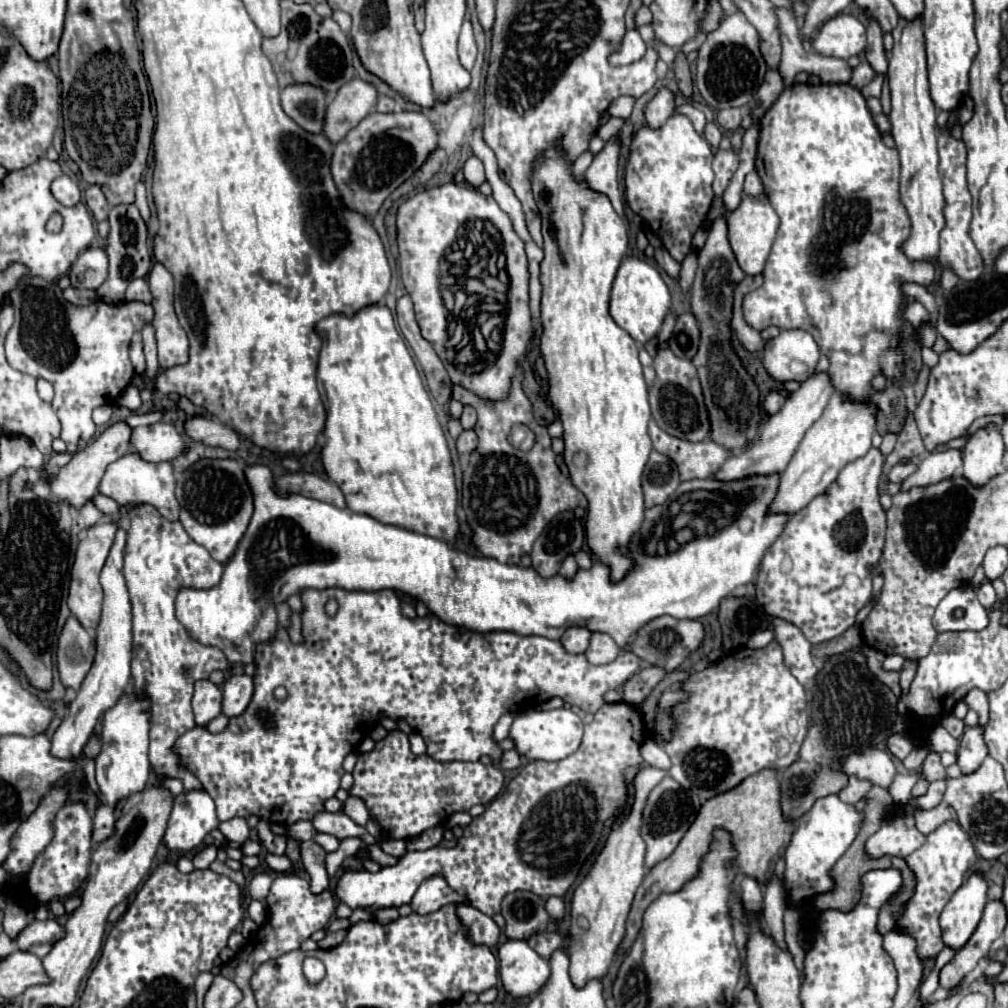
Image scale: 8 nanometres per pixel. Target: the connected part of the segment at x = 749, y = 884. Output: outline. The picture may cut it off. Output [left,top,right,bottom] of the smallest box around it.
[741,878,763,912]

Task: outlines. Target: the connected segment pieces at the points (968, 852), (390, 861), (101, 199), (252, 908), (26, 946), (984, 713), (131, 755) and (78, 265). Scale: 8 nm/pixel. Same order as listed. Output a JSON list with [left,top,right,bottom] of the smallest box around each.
[[897,820,977,958],[359,844,397,866],[85,186,109,222],[247,900,267,924],[15,918,65,958],[965,690,989,724],[93,694,149,844],[69,248,107,290]]

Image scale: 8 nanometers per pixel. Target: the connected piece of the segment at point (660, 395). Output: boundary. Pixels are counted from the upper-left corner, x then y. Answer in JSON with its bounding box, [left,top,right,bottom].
[649,348,709,442]

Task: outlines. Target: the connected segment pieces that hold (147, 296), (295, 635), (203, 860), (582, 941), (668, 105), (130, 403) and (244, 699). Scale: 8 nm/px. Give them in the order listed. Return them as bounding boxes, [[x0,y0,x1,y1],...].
[[125,278,152,302],[289,612,301,642],[193,844,217,868],[571,766,667,986],[645,86,675,128],[117,386,141,410],[223,674,253,718]]

